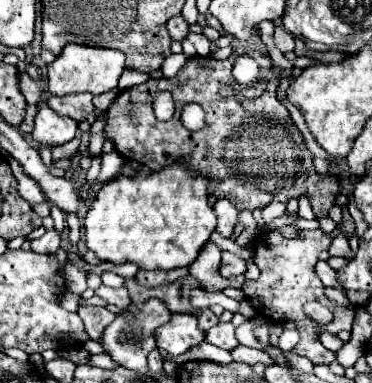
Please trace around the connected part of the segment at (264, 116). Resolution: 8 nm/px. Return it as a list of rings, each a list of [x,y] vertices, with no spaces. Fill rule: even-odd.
[[[233,52],[227,60],[215,60],[211,56],[205,56],[205,58],[203,56],[195,56],[195,58],[189,58],[185,62],[185,66],[181,68],[181,74],[175,76],[175,78],[159,78],[159,80],[149,78],[145,84],[139,84],[139,86],[123,90],[119,94],[119,98],[107,110],[105,134],[113,140],[115,150],[125,160],[137,160],[137,162],[141,162],[143,166],[147,166],[153,172],[161,170],[161,168],[165,168],[169,164],[173,164],[175,160],[183,160],[195,172],[201,172],[201,174],[205,174],[205,176],[211,178],[209,192],[213,196],[217,196],[217,198],[229,196],[231,200],[237,202],[239,210],[245,210],[245,208],[255,210],[255,208],[263,208],[265,204],[269,204],[273,200],[287,202],[289,198],[299,198],[301,194],[307,194],[307,180],[311,176],[311,194],[309,194],[309,200],[311,200],[313,212],[315,212],[315,216],[327,216],[329,208],[333,206],[335,196],[339,194],[339,184],[337,184],[337,174],[339,172],[335,170],[335,166],[331,166],[325,176],[321,176],[321,174],[315,172],[315,168],[313,168],[313,156],[305,148],[301,132],[293,124],[287,108],[277,102],[277,94],[275,94],[275,90],[277,90],[277,78],[275,76],[267,78],[267,88],[265,88],[265,92],[259,98],[247,98],[247,96],[241,94],[243,88],[231,76],[231,68],[233,68],[235,56],[237,56],[237,52]],[[221,86],[237,86],[235,88],[237,94],[223,96],[219,92]],[[165,90],[173,94],[175,114],[173,114],[173,118],[169,122],[159,122],[155,118],[155,114],[153,114],[153,94],[165,92]],[[187,102],[197,102],[207,112],[207,124],[196,132],[183,128],[183,124],[179,120],[181,110],[183,110],[183,106]]]

